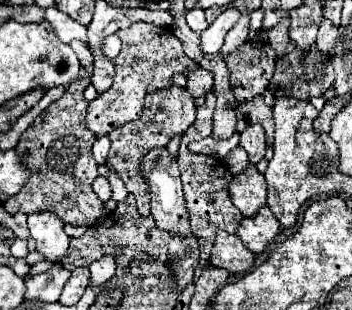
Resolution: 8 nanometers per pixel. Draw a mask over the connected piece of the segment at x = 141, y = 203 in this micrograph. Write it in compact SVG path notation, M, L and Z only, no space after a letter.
M171 84L167 90L155 90L155 92L147 94L143 114L139 120L129 122L121 128L115 128L109 134L111 150L109 150L105 164L111 172L115 172L123 180L127 192L135 196L139 214L149 214L149 188L147 188L147 184L139 172L141 158L153 148L167 146L173 136L183 134L195 122L195 112L197 112L197 106L195 106L195 100L191 98L191 94L187 94L185 88Z

